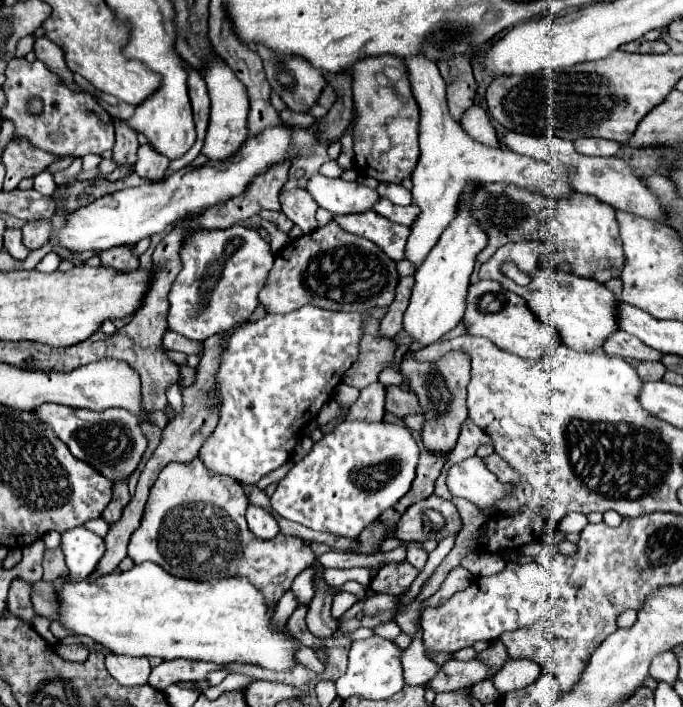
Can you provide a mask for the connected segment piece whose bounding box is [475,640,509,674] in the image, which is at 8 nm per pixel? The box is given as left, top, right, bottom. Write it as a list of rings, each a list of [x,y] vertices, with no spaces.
[[[493,640],[483,652],[479,652],[475,658],[481,658],[481,662],[489,662],[489,666],[493,666],[493,674],[497,674],[503,664],[507,662],[507,650],[503,646],[501,640]]]

